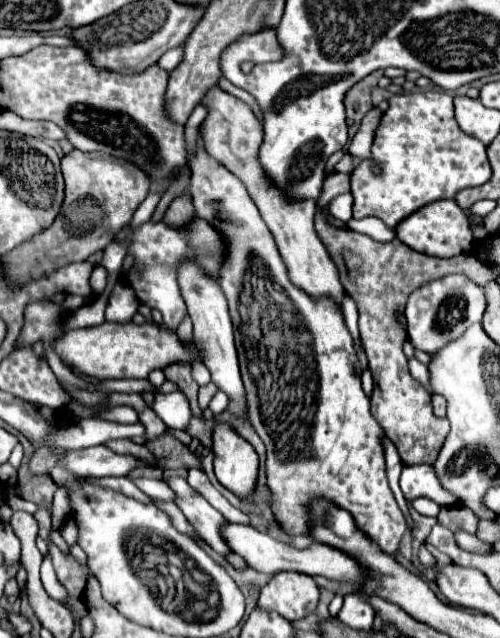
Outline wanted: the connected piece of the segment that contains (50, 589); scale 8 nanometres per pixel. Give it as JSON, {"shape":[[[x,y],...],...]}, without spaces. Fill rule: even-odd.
{"shape":[[[50,556],[44,558],[42,568],[40,568],[40,576],[42,576],[44,590],[50,594],[50,598],[54,598],[56,602],[68,606],[68,592],[66,592],[66,588],[58,582],[56,572],[54,572],[54,568],[52,568],[52,560],[50,560]]]}

